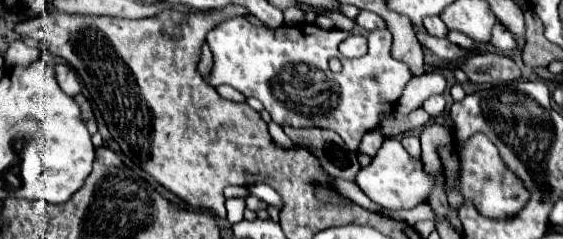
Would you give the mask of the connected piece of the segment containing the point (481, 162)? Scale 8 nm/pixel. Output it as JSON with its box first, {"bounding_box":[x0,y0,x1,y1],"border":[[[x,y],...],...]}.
{"bounding_box":[459,134,529,218],"border":[[[475,134],[459,152],[459,160],[461,160],[459,190],[463,192],[465,198],[471,198],[475,202],[475,207],[483,216],[509,218],[515,212],[519,212],[529,200],[527,188],[511,170],[507,170],[507,166],[501,162],[497,148],[487,140],[487,136]]]}

